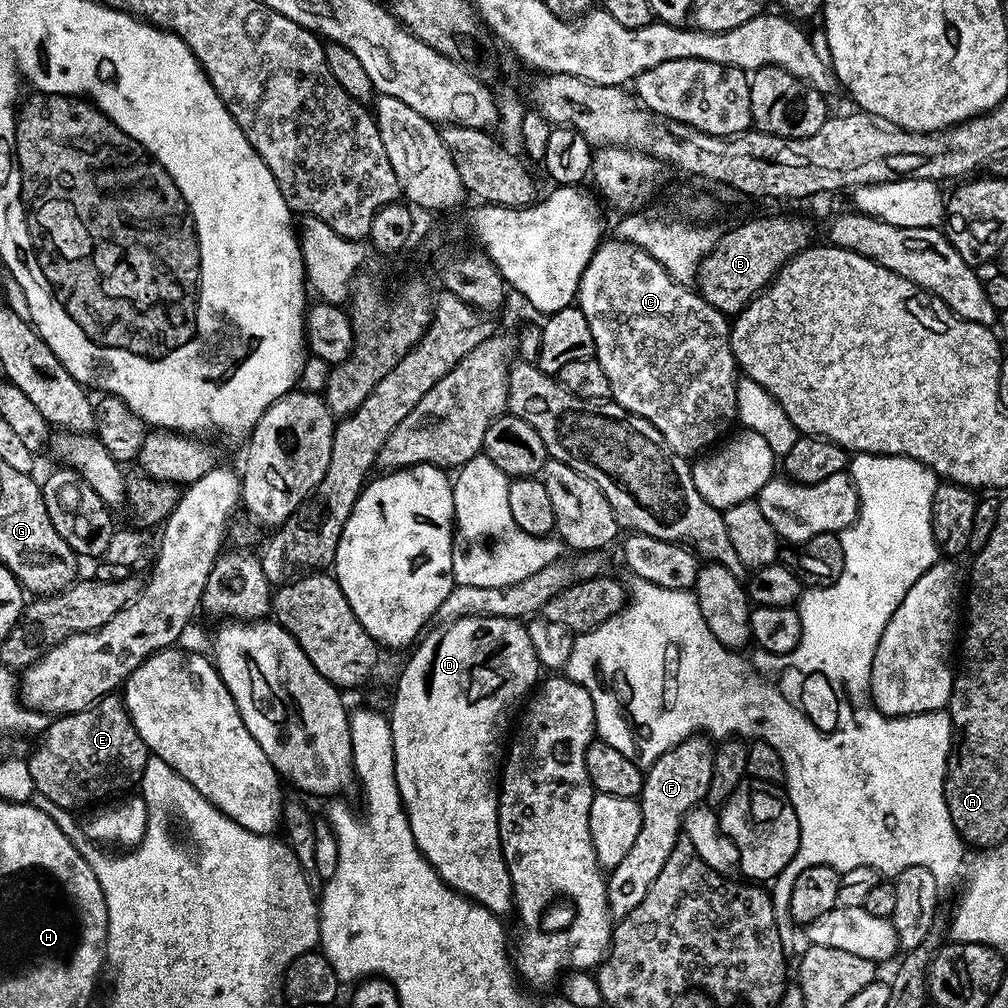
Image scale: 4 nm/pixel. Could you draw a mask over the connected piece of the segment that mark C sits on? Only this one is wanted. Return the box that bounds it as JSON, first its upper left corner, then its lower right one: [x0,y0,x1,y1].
[578,238,738,457]

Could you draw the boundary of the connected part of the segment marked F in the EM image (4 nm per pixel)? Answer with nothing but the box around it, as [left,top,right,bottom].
[606,734,714,921]

